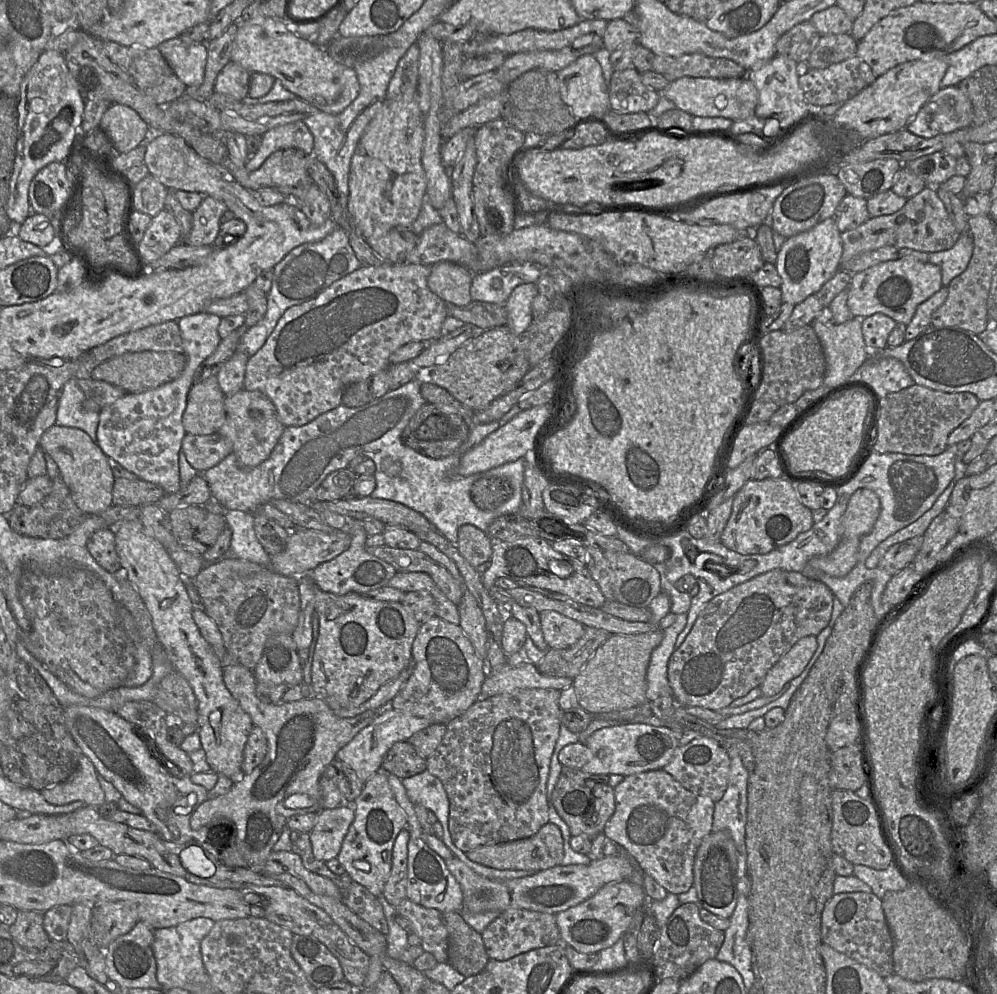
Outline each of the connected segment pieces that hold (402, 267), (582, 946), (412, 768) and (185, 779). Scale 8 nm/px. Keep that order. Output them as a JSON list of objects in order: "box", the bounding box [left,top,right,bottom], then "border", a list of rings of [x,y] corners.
[{"box":[244,262,448,426],"border":[[[384,262],[380,266],[362,265],[359,269],[335,281],[317,297],[302,304],[288,308],[278,320],[272,333],[266,339],[264,345],[249,357],[245,370],[244,389],[248,391],[260,391],[264,393],[274,404],[279,420],[285,426],[303,426],[317,416],[338,407],[342,403],[344,391],[351,385],[371,379],[380,371],[387,370],[390,366],[389,357],[397,349],[409,342],[432,342],[441,336],[444,320],[448,316],[447,303],[433,293],[427,284],[432,265],[411,263]]]},{"box":[556,881,646,953],"border":[[[628,881],[610,882],[584,902],[556,914],[562,943],[579,953],[599,953],[623,937],[637,911],[645,908],[646,913],[646,903],[643,886]]]},{"box":[381,741,426,779],"border":[[[408,741],[394,743],[385,754],[381,771],[406,779],[426,770],[426,759],[422,758]]]},{"box":[63,705,229,862],"border":[[[69,705],[63,708],[63,714],[67,729],[81,753],[92,762],[97,773],[110,782],[127,802],[142,811],[142,815],[154,824],[156,833],[162,839],[177,845],[199,846],[211,862],[224,862],[229,843],[223,845],[223,841],[229,834],[225,834],[221,839],[208,836],[208,831],[225,827],[219,825],[208,828],[205,825],[198,830],[190,827],[192,813],[207,799],[208,791],[203,786],[191,782],[190,775],[181,777],[171,775],[156,757],[156,750],[150,740],[140,735],[116,712],[99,707]]]}]

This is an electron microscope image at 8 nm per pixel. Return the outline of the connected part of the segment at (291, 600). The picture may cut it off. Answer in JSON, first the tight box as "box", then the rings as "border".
{"box":[193,559,300,670],"border":[[[222,559],[206,564],[193,580],[207,616],[220,631],[224,647],[238,664],[253,670],[265,642],[276,634],[291,635],[300,608],[297,577],[285,577],[259,564],[243,559]]]}

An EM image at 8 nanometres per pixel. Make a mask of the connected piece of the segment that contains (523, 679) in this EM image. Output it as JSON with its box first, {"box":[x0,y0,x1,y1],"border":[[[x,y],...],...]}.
{"box":[480,662,572,699],"border":[[[524,662],[519,666],[505,664],[499,671],[486,676],[480,692],[480,699],[487,699],[515,689],[553,688],[558,691],[572,685],[569,677],[554,677],[541,674],[537,666]]]}

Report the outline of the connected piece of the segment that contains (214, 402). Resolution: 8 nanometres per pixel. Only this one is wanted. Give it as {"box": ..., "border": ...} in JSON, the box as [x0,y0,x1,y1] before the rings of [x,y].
{"box":[182,375,225,435],"border":[[[215,375],[194,383],[182,416],[186,433],[208,435],[217,432],[225,419],[224,399]]]}

